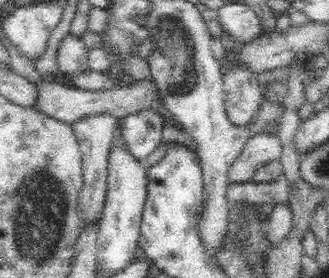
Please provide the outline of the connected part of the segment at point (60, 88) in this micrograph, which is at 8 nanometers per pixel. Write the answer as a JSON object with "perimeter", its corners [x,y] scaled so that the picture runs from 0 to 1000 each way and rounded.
{"perimeter":[[[465,288],[410,291],[374,317],[331,317],[325,324],[252,324],[246,317],[201,317],[195,302],[140,299],[119,291],[122,388],[112,392],[149,421],[167,424],[204,450],[222,450],[243,428],[298,414],[331,414],[350,428],[380,424],[429,396],[459,392],[462,367],[477,356],[480,313]]]}

